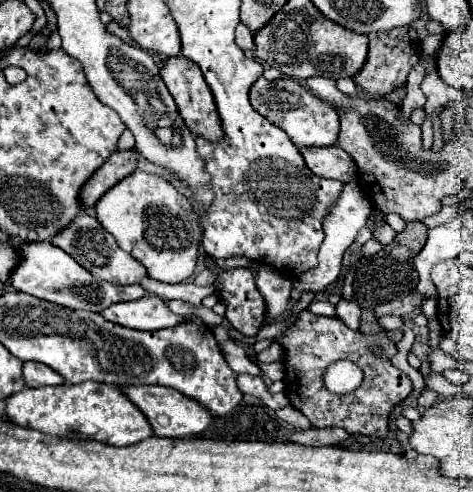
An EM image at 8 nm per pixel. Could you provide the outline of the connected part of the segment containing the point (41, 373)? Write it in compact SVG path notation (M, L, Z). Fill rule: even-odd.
M27 361L23 365L23 377L27 387L43 387L43 385L63 385L63 377L55 373L51 367L41 365L37 361Z

